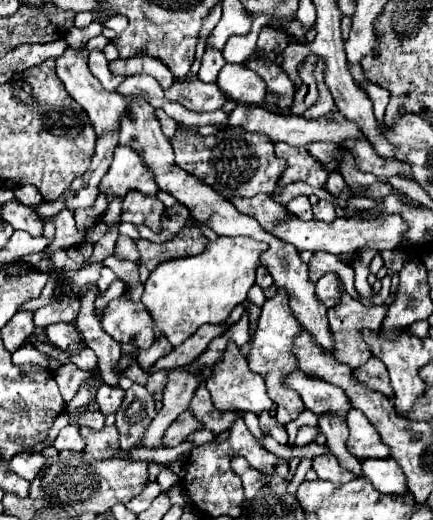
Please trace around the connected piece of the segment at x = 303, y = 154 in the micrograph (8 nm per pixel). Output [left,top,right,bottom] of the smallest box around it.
[275,144,327,196]

